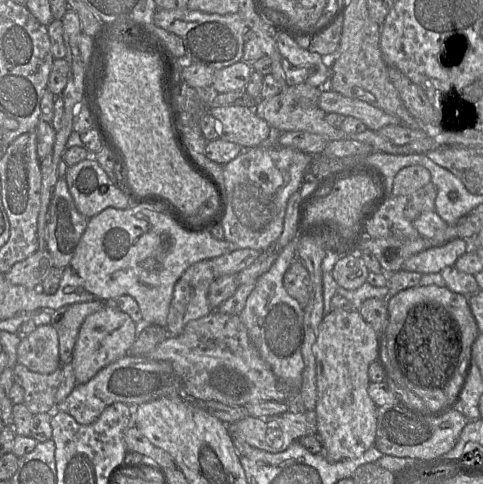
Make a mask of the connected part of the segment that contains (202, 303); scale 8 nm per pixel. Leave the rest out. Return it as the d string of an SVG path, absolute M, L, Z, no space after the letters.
M202 260L191 265L176 282L166 331L169 337L179 336L193 320L208 315L213 309L208 302L208 291L214 275L211 260Z

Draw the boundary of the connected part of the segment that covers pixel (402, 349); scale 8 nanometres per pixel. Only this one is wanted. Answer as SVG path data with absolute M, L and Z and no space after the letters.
M419 304L409 311L395 345L395 355L402 374L426 390L443 389L450 383L461 351L462 339L457 323L443 308L426 304Z

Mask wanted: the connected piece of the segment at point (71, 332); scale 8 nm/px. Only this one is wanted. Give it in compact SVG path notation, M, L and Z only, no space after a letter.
M91 301L75 303L51 311L50 324L56 329L59 337L60 367L72 361L72 354L79 330L85 319L113 301Z

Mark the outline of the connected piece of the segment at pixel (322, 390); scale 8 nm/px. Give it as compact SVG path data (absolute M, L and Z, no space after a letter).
M333 309L327 313L317 331L313 345L316 364L316 425L329 461L356 459L374 446L377 406L368 394L369 365L379 358L379 334L358 310Z

